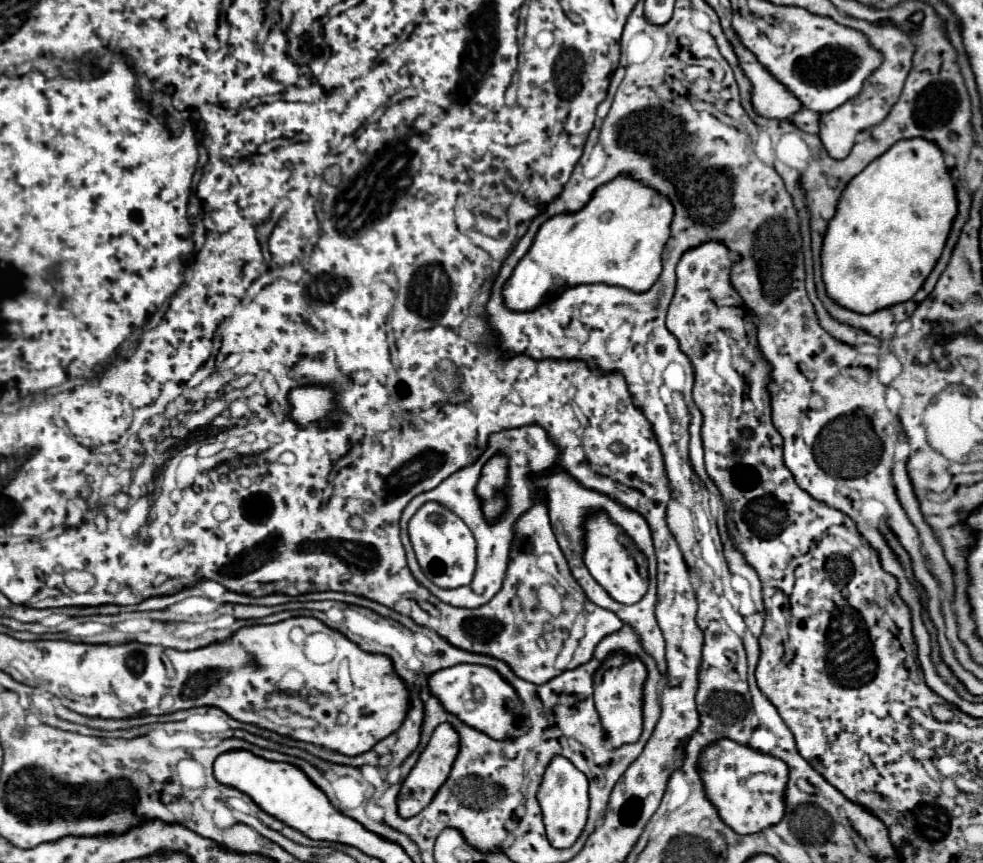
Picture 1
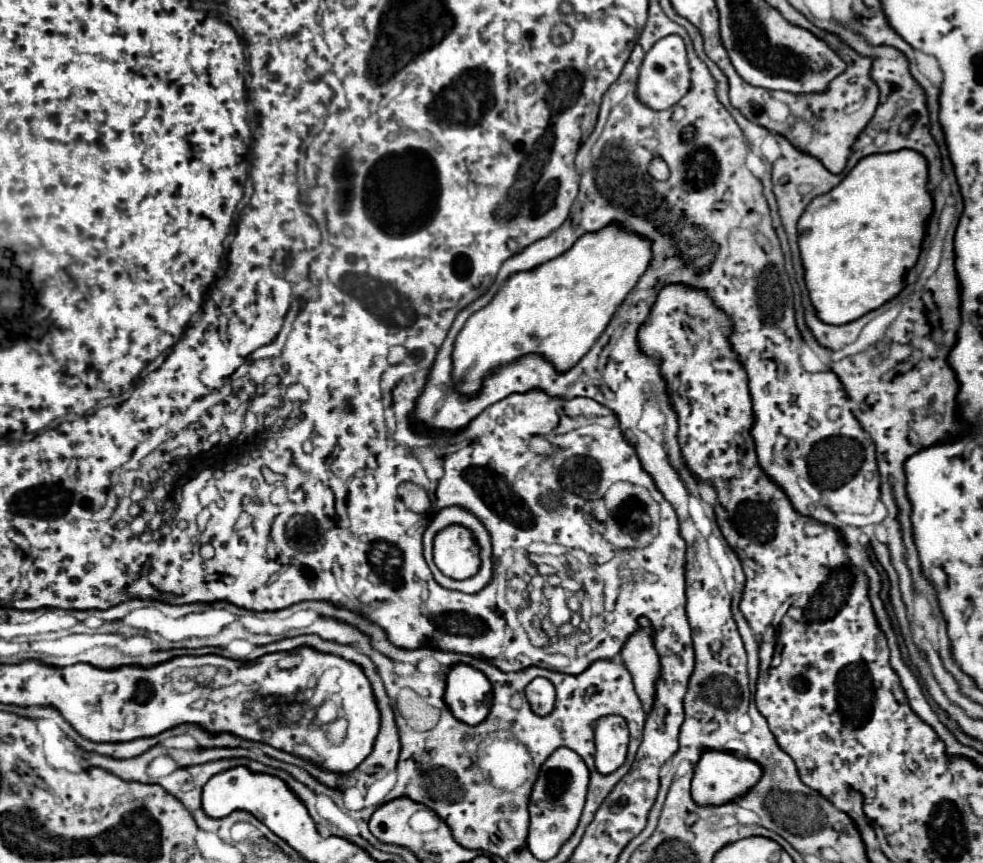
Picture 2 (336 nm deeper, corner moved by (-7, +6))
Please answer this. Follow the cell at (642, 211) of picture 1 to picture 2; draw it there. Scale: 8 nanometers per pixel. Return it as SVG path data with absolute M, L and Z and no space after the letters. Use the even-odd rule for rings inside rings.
M610 222L608 226L596 232L588 232L580 236L572 244L572 248L566 250L562 256L556 256L554 260L548 260L532 270L512 274L496 292L492 302L482 310L474 312L466 320L464 328L460 330L454 342L452 374L456 388L462 394L474 394L480 390L482 380L490 372L530 352L538 352L546 356L550 362L554 362L558 372L566 372L592 348L598 336L606 330L608 322L624 302L626 294L646 272L650 260L652 260L652 242L648 238L640 236L634 230L626 230L620 222Z

